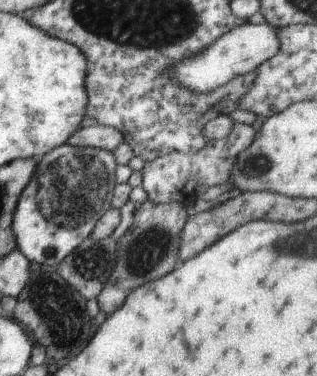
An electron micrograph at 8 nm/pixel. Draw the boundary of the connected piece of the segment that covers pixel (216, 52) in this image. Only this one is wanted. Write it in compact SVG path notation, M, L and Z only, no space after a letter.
M268 23L234 27L230 32L223 34L215 43L197 55L190 55L181 63L173 65L169 77L177 85L190 89L193 93L207 93L215 88L222 87L238 76L258 69L259 66L272 58L281 45L276 28Z

